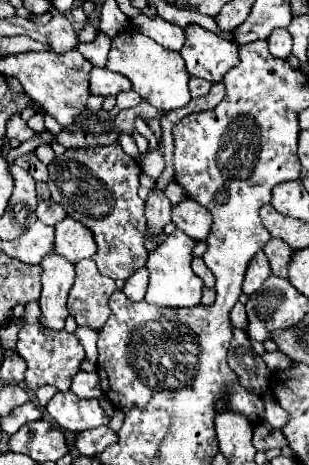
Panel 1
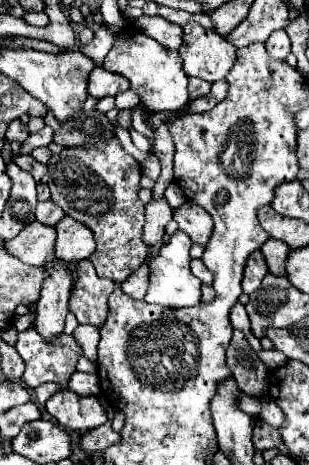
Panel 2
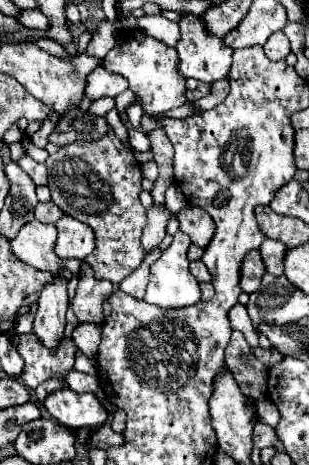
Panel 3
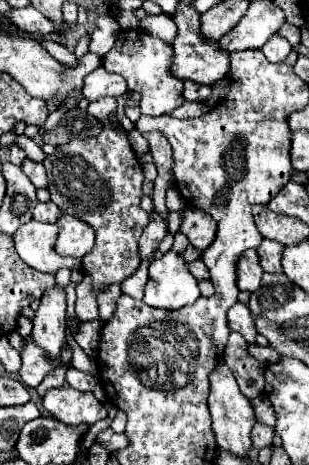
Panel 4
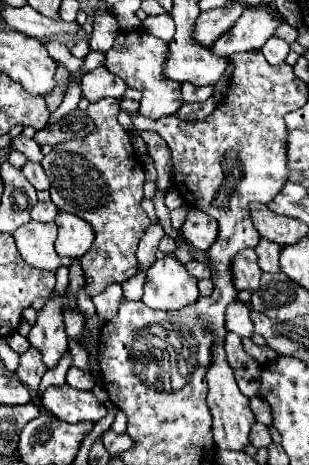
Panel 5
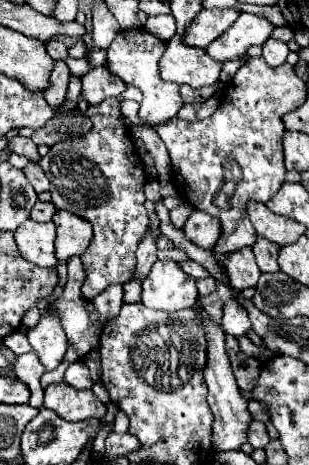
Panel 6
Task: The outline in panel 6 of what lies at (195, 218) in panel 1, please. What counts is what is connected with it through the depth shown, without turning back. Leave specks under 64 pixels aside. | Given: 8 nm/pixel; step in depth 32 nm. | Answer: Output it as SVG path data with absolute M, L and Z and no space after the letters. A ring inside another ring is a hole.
M192 210L182 230L190 242L204 250L212 248L220 238L220 222L202 210Z

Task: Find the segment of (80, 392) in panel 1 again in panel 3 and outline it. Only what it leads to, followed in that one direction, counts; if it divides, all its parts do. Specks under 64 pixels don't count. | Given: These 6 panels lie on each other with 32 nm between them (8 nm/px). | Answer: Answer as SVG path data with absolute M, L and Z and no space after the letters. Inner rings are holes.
M72 370L66 376L66 384L78 394L88 394L88 392L94 394L98 390L98 378L90 376L90 374L84 374L84 372L78 372L78 370Z

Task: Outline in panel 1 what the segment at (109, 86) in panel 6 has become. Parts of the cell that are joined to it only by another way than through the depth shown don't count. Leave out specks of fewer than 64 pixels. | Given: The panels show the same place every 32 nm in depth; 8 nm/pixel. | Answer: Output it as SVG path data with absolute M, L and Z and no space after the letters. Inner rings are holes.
M94 68L90 72L90 92L102 94L102 96L116 96L118 92L128 92L132 84L128 84L126 76L120 76L118 72L106 70L106 68Z

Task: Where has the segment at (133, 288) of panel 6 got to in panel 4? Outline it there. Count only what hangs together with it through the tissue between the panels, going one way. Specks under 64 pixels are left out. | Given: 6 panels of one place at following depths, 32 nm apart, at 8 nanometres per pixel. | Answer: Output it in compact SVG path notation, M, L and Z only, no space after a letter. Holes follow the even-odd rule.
M156 250L152 258L142 260L142 266L140 266L132 276L128 276L128 278L122 282L122 292L128 294L128 296L132 296L132 298L142 298L142 296L144 296L144 284L148 282L148 266L150 266L152 260L161 258L162 255L159 250Z

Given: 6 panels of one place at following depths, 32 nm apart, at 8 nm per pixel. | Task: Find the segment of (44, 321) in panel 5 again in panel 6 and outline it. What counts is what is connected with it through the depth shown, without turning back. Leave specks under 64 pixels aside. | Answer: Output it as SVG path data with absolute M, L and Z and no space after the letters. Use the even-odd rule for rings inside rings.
M46 312L36 324L36 328L32 328L26 336L32 348L38 352L40 362L46 370L54 370L60 364L64 352L68 350L64 330L60 328L60 322L56 320L56 316L52 316L52 312Z

